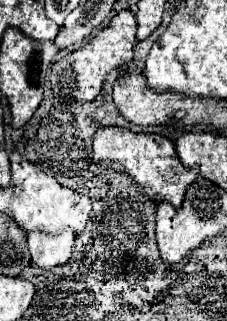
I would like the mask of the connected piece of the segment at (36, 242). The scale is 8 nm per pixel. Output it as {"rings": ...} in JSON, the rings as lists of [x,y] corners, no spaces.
{"rings":[[[32,232],[32,236],[28,236],[32,264],[38,268],[54,268],[66,264],[70,260],[72,246],[74,246],[74,236],[68,234],[70,232],[44,236],[42,232]]]}

